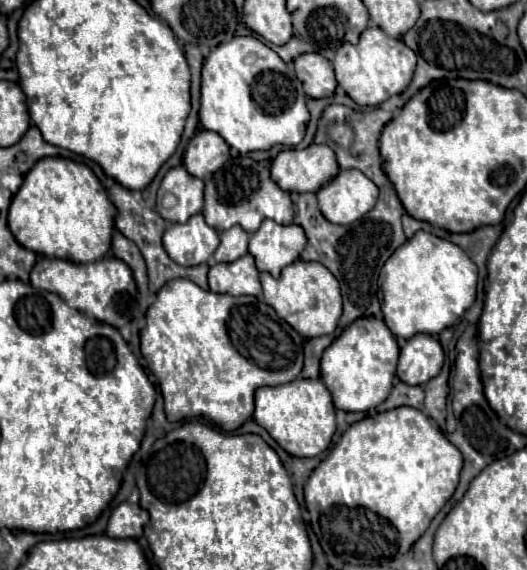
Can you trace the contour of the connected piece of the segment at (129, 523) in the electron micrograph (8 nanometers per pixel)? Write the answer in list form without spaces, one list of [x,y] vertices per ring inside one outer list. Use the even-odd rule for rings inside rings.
[[[122,502],[114,508],[106,526],[106,534],[112,538],[140,538],[146,522],[148,512],[144,508],[140,508],[138,504]]]

